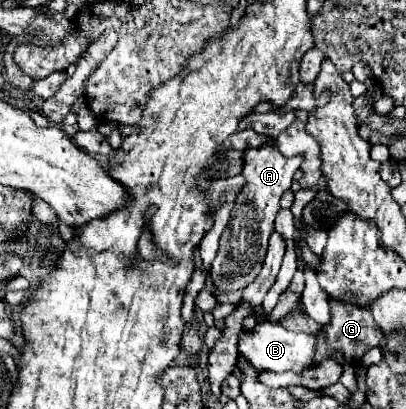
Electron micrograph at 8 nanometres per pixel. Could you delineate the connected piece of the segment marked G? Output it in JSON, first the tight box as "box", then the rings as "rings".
{"box":[314,300,384,366],"rings":[[[330,300],[330,322],[324,324],[322,330],[316,334],[314,366],[318,366],[320,362],[328,360],[328,358],[336,360],[338,364],[360,362],[366,350],[382,344],[382,338],[384,338],[384,334],[382,334],[380,326],[374,322],[370,310],[362,310],[362,308],[350,306],[346,302]]]}

